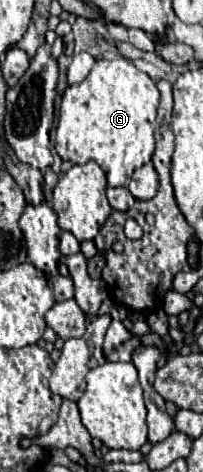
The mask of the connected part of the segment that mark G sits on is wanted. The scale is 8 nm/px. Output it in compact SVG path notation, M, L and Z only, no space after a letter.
M124 57L96 59L96 65L92 67L90 75L82 83L70 85L62 95L54 147L64 161L78 165L90 159L96 161L108 177L108 187L126 187L126 183L130 183L130 175L134 173L134 169L150 163L152 159L154 119L158 103L160 103L160 91L156 83L146 73L138 71L132 61Z

